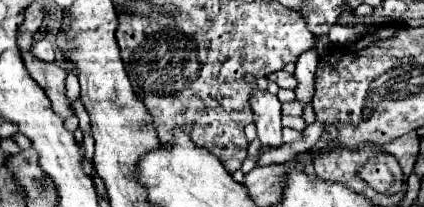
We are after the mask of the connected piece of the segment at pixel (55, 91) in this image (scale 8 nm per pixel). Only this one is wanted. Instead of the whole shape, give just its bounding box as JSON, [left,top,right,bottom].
[22,50,74,118]

